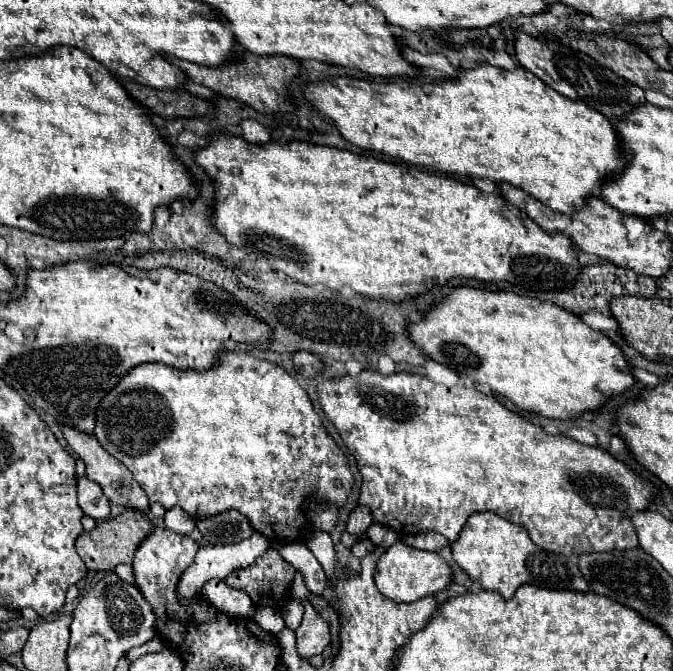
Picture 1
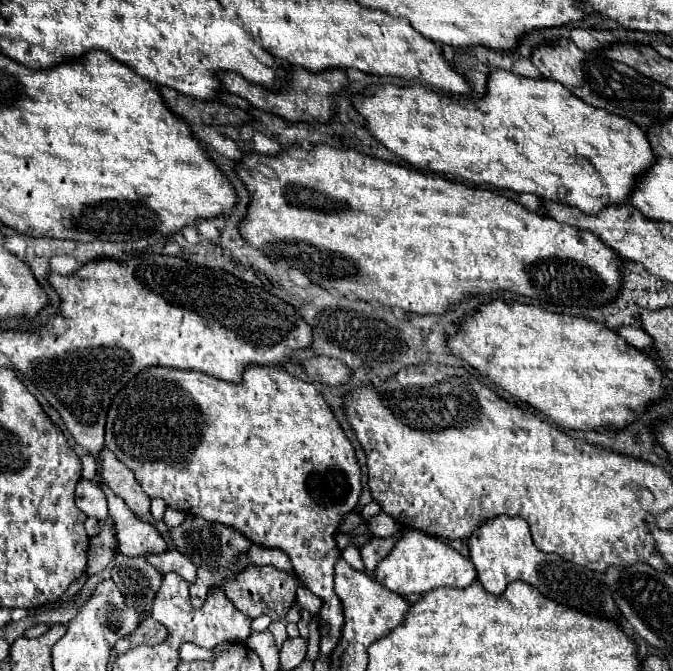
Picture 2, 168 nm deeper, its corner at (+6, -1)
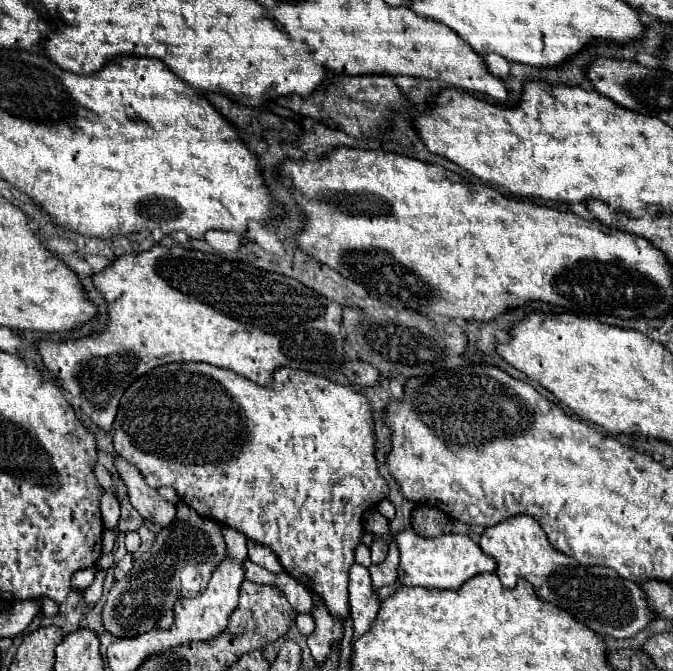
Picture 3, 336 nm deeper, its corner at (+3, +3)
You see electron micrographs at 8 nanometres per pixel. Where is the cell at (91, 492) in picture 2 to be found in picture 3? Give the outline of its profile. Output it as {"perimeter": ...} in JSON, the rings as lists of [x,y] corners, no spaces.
{"perimeter":[[[106,493],[100,507],[102,507],[102,521],[104,521],[104,527],[106,527],[106,529],[118,527],[118,521],[120,521],[120,505],[118,505],[118,499],[116,499],[114,495]]]}

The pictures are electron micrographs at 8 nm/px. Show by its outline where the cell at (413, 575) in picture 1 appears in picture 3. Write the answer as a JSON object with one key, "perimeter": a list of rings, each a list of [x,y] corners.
{"perimeter":[[[412,527],[400,531],[396,537],[400,547],[400,567],[398,567],[398,581],[408,587],[428,587],[428,589],[458,589],[470,577],[496,571],[496,561],[486,555],[478,543],[474,543],[468,535],[448,533],[442,537],[424,539],[412,531]]]}

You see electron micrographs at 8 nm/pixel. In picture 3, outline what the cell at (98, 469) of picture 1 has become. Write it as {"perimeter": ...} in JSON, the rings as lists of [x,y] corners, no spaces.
{"perimeter":[[[120,457],[116,459],[116,469],[120,473],[120,479],[124,481],[126,489],[128,489],[128,497],[130,497],[130,503],[132,507],[144,517],[148,519],[150,523],[154,525],[160,525],[160,527],[166,527],[172,519],[174,519],[174,513],[176,513],[176,507],[174,503],[170,501],[164,501],[156,489],[152,489],[144,477],[140,475],[140,471],[130,465],[128,461],[122,461]]]}

